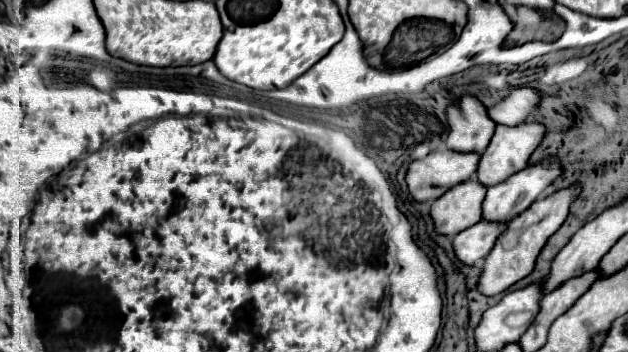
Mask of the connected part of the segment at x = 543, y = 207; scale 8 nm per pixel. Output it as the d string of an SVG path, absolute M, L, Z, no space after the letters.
M571 186L567 190L547 194L539 200L535 200L523 214L519 214L517 218L513 218L507 224L503 234L499 234L493 250L487 254L483 270L479 274L477 290L481 294L497 296L497 294L505 292L509 286L513 286L517 280L525 278L533 270L535 258L539 256L539 252L545 246L547 238L551 234L555 234L555 230L565 222L565 218L569 214L569 202L571 202L573 196L577 196L577 192L579 192L579 186Z

